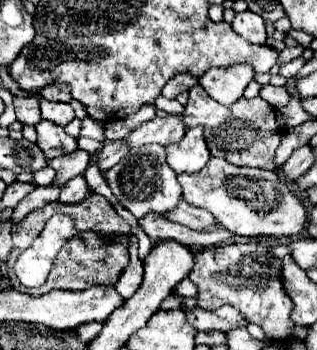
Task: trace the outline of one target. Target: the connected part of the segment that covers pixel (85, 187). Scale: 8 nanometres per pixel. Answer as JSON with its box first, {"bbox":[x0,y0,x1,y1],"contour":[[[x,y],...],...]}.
{"bbox":[59,175,91,203],"contour":[[[79,175],[77,179],[71,179],[71,181],[63,187],[63,191],[61,191],[61,195],[59,195],[59,201],[61,201],[61,203],[79,203],[79,201],[83,201],[85,197],[89,197],[89,193],[91,193],[91,187],[89,187],[87,179],[85,179],[83,175]]]}

